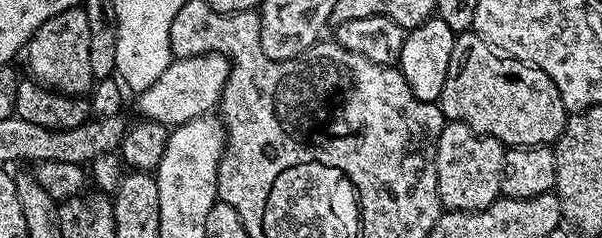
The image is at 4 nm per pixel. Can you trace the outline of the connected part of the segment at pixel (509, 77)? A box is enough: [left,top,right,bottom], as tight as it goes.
[439,33,567,148]

